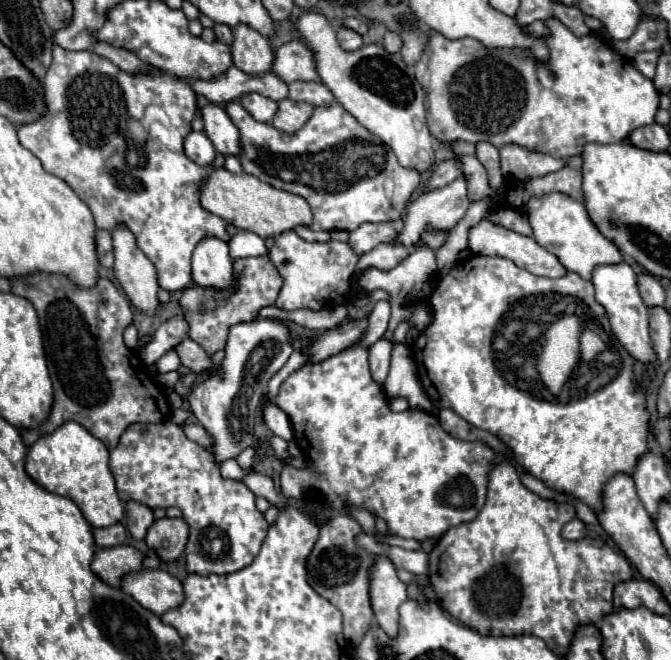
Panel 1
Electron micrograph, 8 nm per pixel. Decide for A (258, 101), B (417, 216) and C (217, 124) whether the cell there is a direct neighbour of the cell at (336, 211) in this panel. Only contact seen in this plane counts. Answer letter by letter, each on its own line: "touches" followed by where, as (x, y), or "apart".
A: touches (252, 115)
B: touches (407, 205)
C: touches (234, 126)

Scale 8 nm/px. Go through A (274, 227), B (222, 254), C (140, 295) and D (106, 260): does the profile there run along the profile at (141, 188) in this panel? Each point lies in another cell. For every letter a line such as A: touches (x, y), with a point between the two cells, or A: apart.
A: touches (202, 206)
B: touches (194, 249)
C: touches (140, 249)
D: touches (103, 229)

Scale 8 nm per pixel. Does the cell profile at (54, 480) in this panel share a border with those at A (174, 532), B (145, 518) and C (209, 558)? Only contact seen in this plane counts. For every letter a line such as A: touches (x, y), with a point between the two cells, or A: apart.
A: apart
B: touches (124, 511)
C: touches (114, 478)

